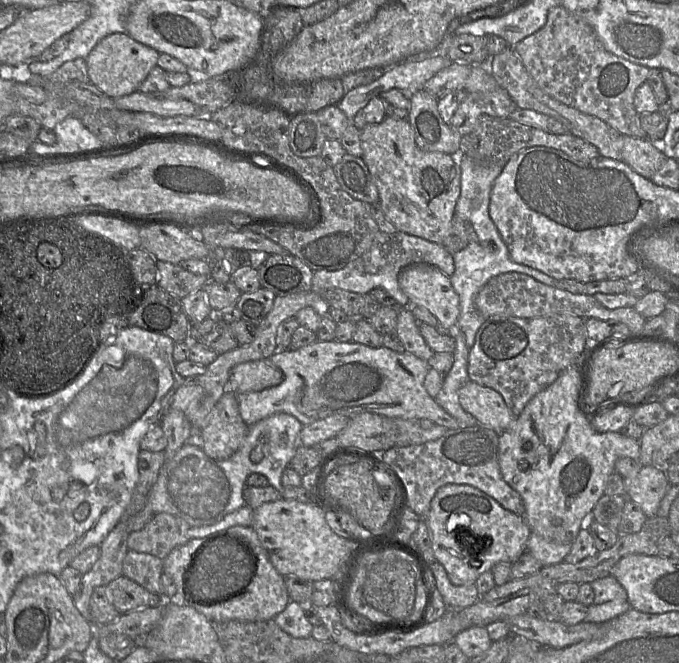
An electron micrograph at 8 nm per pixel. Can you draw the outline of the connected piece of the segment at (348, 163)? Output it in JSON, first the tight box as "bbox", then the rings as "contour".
{"bbox":[333,153,379,204],"contour":[[[346,153],[333,170],[342,189],[351,197],[369,204],[379,202],[377,187],[361,157]]]}

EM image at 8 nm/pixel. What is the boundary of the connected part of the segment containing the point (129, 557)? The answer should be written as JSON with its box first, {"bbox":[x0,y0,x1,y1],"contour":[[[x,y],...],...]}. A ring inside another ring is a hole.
{"bbox":[122,550,162,596],"contour":[[[128,550],[122,563],[122,575],[160,596],[162,572],[162,560],[147,553]]]}

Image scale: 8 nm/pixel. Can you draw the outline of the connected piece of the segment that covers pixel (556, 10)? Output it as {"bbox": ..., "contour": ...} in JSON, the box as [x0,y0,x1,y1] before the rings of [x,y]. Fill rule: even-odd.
{"bbox":[514,5,650,138],"contour":[[[562,5],[551,8],[545,25],[535,33],[519,41],[514,47],[525,69],[538,86],[554,99],[585,114],[595,116],[622,135],[647,138],[634,108],[634,93],[645,81],[650,68],[630,62],[605,49],[594,29],[583,19],[575,16]]]}

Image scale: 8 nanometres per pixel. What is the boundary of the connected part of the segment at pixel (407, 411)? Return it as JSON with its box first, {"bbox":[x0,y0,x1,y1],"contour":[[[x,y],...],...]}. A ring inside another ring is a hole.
{"bbox":[237,340,459,429],"contour":[[[316,340],[296,350],[278,349],[269,360],[282,371],[283,382],[261,391],[237,394],[239,413],[248,426],[276,413],[290,414],[305,426],[332,415],[353,417],[370,412],[389,418],[427,419],[447,429],[459,428],[456,418],[446,412],[424,387],[430,369],[427,361],[407,351],[398,353],[384,346],[371,348],[355,342]]]}

